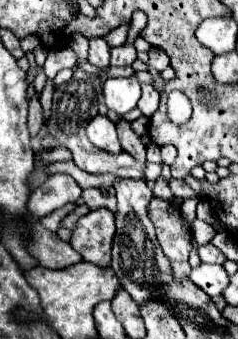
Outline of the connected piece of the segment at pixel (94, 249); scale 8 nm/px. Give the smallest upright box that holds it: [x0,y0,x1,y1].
[71,209,115,267]

